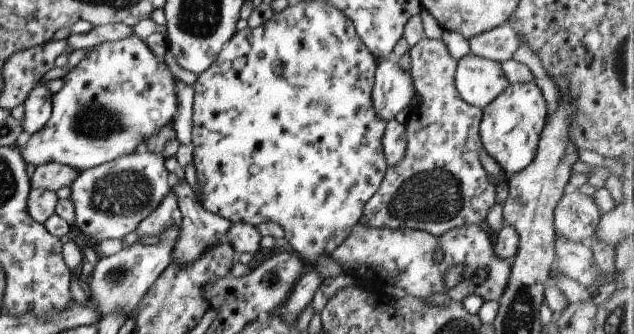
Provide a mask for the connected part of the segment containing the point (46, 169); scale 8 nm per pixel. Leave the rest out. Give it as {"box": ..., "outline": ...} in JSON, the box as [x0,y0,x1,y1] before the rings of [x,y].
{"box":[29,162,78,191],"outline":[[[48,162],[36,166],[29,178],[31,189],[38,188],[56,191],[69,185],[78,177],[78,171],[62,165],[62,163]]]}

